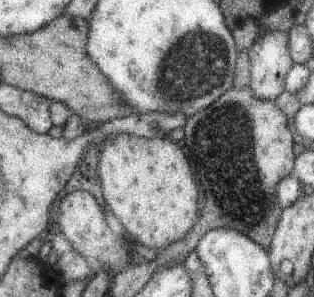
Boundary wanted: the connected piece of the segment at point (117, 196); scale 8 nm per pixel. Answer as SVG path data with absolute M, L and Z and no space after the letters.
M117 134L103 141L99 152L97 168L108 208L121 220L135 244L157 250L158 253L173 242L183 240L193 230L199 218L197 184L193 180L185 152L177 144L181 143L175 143L170 137L145 139L129 134Z

